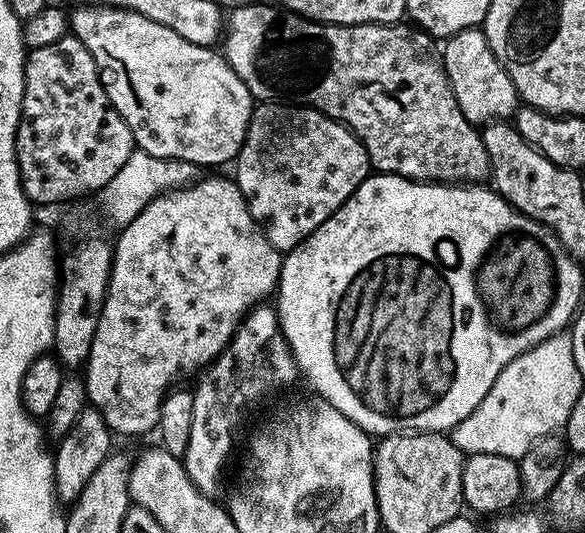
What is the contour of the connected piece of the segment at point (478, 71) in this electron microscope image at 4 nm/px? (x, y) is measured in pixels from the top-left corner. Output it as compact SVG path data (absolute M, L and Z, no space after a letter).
M485 29L456 32L451 38L445 39L443 46L446 47L441 47L440 50L442 67L446 69L456 104L460 112L464 112L466 119L478 128L485 126L487 122L513 119L520 99L508 72L496 60L486 39Z

